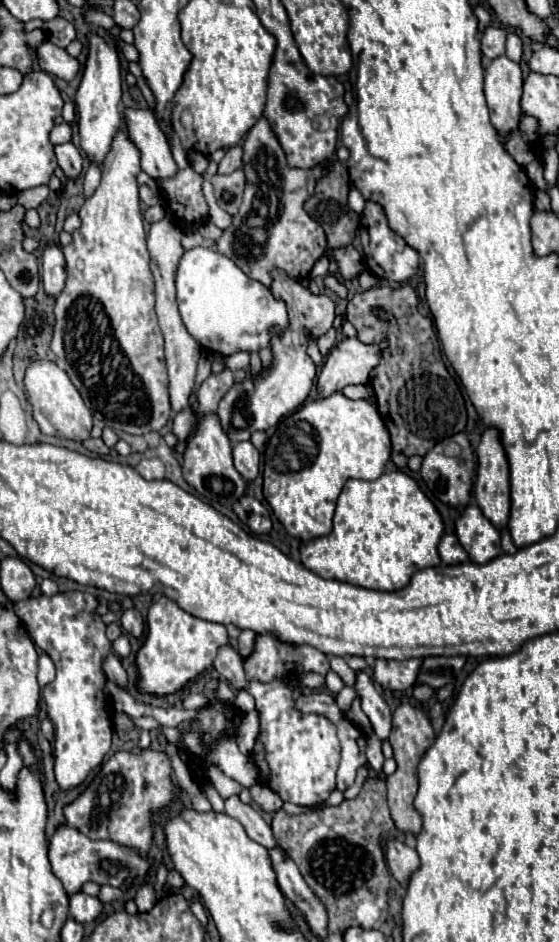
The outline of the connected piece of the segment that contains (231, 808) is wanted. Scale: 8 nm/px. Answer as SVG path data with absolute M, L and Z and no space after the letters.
M232 796L232 798L226 800L226 814L232 816L232 818L236 818L244 826L246 834L254 842L258 842L258 844L262 844L266 848L280 848L280 844L274 840L272 828L264 822L262 814L256 812L252 806L242 804L238 796Z

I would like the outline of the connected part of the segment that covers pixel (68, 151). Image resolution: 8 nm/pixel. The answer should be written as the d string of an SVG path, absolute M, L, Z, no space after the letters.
M72 142L60 144L54 150L56 150L58 166L64 170L66 178L76 180L82 174L82 154L80 154L80 150Z

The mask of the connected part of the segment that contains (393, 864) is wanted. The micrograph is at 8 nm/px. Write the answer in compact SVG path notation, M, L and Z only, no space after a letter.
M390 838L386 842L386 862L388 862L390 872L400 884L406 884L410 874L420 866L420 858L416 850L396 838Z

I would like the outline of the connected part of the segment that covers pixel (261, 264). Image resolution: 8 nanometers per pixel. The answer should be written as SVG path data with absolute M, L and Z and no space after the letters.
M260 118L244 142L244 202L238 216L232 218L230 228L226 228L216 242L218 252L228 256L246 276L266 284L266 288L270 288L270 272L274 268L284 270L298 282L308 278L316 260L326 254L326 236L320 224L304 212L302 204L314 192L314 184L326 170L326 164L312 170L290 168L270 124L266 118Z

